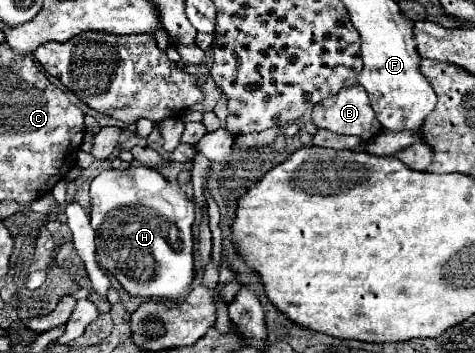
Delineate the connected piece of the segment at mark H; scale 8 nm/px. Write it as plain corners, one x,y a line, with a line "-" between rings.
151,167
109,169
91,183
91,227
97,235
97,261
131,295
179,299
191,287
193,219
195,207
185,191
179,185
171,187

